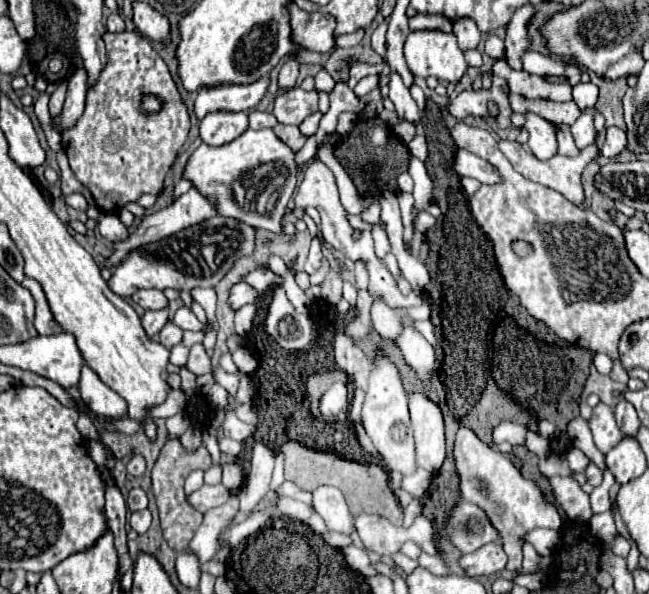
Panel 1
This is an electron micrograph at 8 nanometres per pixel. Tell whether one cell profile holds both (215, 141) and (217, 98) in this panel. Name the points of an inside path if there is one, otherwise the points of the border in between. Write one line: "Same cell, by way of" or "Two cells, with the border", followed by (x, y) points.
Two cells, with the border (200, 120), (202, 120), (206, 115), (208, 115), (208, 113), (213, 112), (227, 111), (248, 113)

